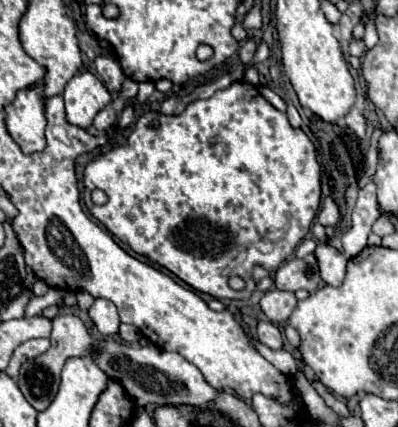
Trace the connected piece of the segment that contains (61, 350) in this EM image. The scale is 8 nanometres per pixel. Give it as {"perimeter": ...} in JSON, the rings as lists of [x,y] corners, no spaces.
{"perimeter":[[[62,314],[62,316],[56,316],[52,320],[52,334],[50,334],[50,348],[40,354],[38,358],[34,360],[28,360],[22,368],[20,368],[20,374],[18,374],[18,388],[22,390],[24,398],[38,410],[46,410],[50,406],[50,402],[54,400],[56,392],[58,392],[58,386],[60,386],[60,370],[62,366],[66,364],[68,358],[72,356],[88,356],[92,354],[94,350],[94,340],[90,338],[84,322],[74,316],[74,314]]]}

